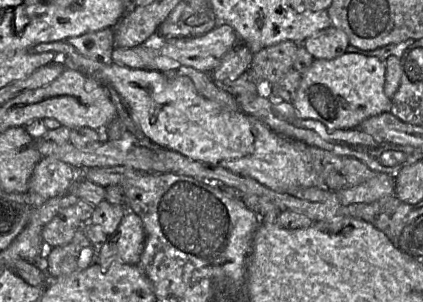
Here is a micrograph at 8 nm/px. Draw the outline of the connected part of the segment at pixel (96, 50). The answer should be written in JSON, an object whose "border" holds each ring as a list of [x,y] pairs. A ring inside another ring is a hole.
{"border":[[[113,28],[70,37],[65,41],[88,59],[107,65],[113,63],[112,53],[115,48]]]}

